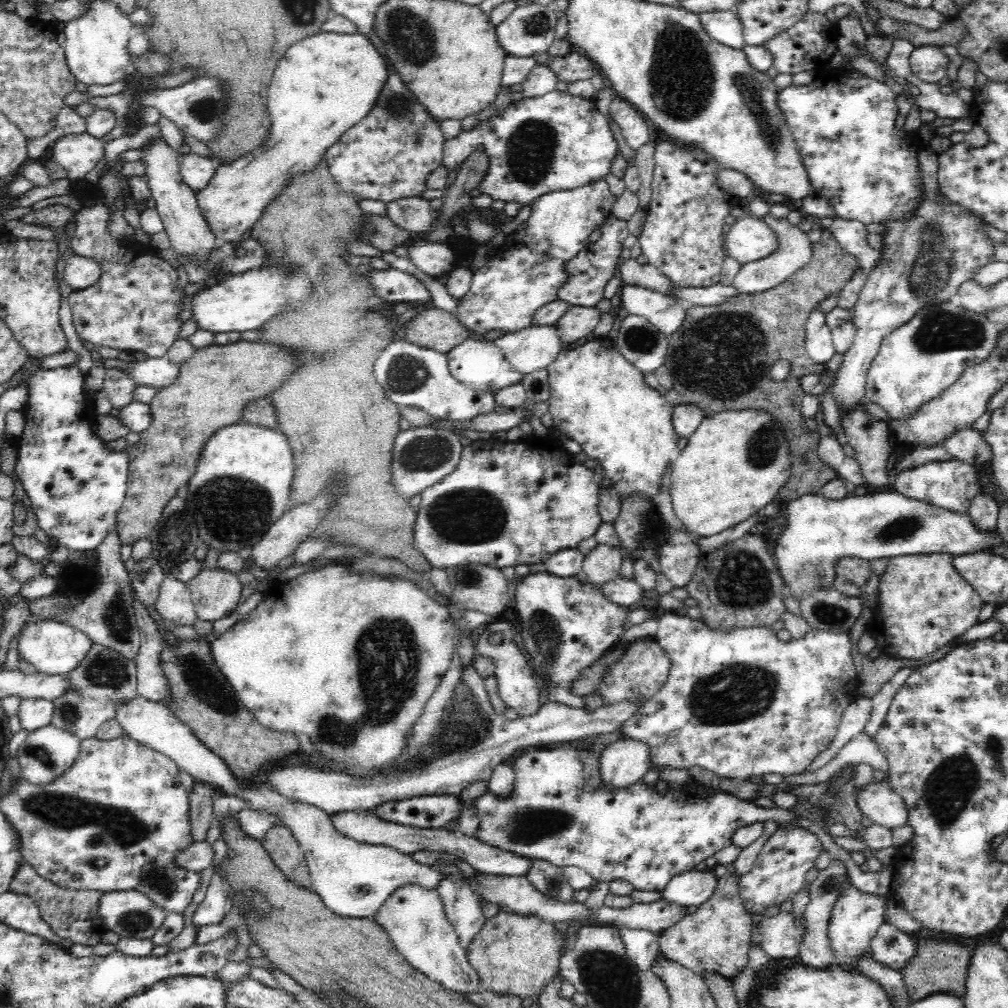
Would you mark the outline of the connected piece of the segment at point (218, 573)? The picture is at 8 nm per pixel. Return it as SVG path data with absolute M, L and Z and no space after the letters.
M211 567L201 570L187 586L197 618L210 623L236 609L243 589L237 574Z

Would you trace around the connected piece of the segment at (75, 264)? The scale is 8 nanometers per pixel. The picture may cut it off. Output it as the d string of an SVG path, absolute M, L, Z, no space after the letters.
M78 255L68 260L64 270L66 283L73 291L94 286L101 279L102 274L102 267L95 260Z

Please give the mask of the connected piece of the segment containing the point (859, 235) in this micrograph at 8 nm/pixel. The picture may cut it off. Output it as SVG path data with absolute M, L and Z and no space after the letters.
M834 218L828 230L834 235L837 245L846 253L857 258L859 266L870 273L879 262L880 251L875 251L867 241L868 231L859 220Z

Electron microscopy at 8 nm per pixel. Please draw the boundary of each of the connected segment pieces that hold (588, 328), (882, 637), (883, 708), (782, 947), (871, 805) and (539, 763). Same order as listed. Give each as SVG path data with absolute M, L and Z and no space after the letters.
M577 306L572 307L562 318L559 318L555 327L560 340L566 345L592 334L600 319L601 313L596 307Z
M947 552L892 557L879 580L880 602L867 629L882 654L894 659L920 660L946 647L979 622L985 603L974 587L954 568L953 554Z
M912 666L900 667L898 672L894 674L894 677L880 688L880 692L871 698L872 708L870 718L863 728L863 730L868 733L868 736L874 738L874 736L878 734L878 730L880 730L882 723L886 718L891 702L894 700L894 696L898 694L900 688L904 686L912 672L914 672L914 667Z
M780 911L773 918L764 919L759 927L753 928L751 942L759 944L770 958L795 960L802 938L802 920L792 913Z
M876 781L863 786L857 796L857 805L864 816L873 820L873 824L890 830L908 825L908 809L904 799L884 782Z
M568 743L530 748L512 764L515 772L514 792L507 799L500 799L489 790L470 802L463 802L458 794L432 794L380 802L371 811L388 822L422 829L438 829L450 820L458 819L464 809L474 807L480 821L475 837L480 842L521 857L541 858L557 867L583 868L592 876L594 883L624 879L635 890L658 893L663 893L668 882L677 874L690 871L718 850L732 845L730 838L740 826L764 821L785 823L795 818L787 809L757 806L753 801L742 800L722 789L706 788L706 785L692 779L678 789L669 790L664 796L658 795L654 787L646 787L640 781L623 789L608 789L602 785L598 775L600 754L589 752L589 749L574 748L574 744L571 746Z

